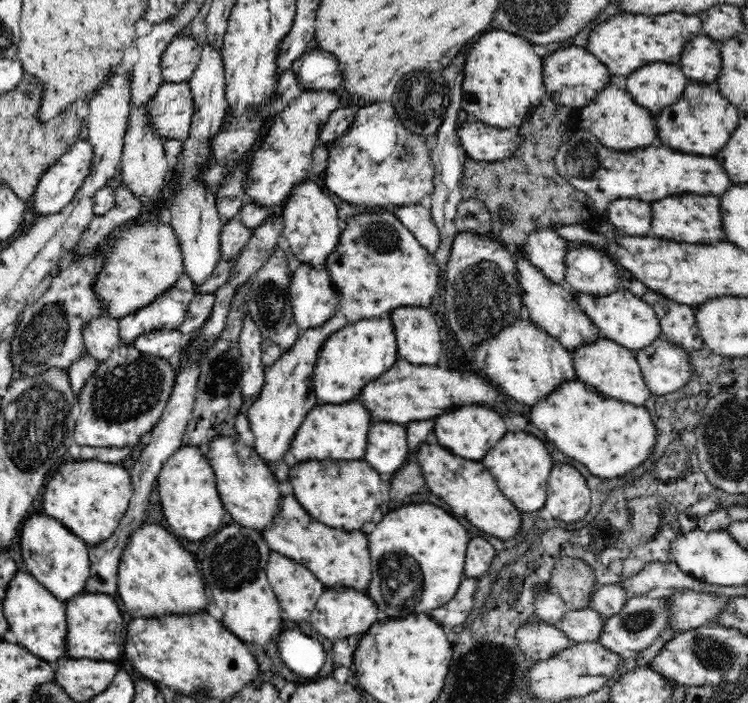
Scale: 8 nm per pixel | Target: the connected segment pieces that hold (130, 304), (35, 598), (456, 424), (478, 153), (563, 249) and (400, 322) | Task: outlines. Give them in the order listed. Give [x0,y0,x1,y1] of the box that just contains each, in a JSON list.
[[94,221,186,319],[2,570,66,663],[434,405,507,460],[457,118,522,163],[524,227,572,284],[390,307,442,364]]

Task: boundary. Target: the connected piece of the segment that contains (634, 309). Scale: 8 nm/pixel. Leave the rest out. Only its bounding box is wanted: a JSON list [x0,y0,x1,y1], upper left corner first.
[573,288,662,351]

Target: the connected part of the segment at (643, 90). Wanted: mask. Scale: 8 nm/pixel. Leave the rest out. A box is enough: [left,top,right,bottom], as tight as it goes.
[625,62,688,115]

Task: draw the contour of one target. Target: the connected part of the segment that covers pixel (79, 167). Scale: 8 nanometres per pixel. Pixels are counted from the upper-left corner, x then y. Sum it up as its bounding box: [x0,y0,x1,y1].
[32,139,94,215]

